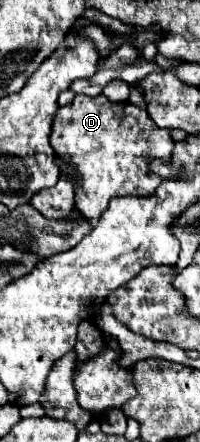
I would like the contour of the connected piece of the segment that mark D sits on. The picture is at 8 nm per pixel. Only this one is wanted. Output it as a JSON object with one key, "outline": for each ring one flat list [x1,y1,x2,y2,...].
{"outline":[[76,95,68,107,58,107,50,145,56,155,64,155,64,159,76,163,76,169,80,171,80,179,72,181,78,187,76,209,90,221,98,221,112,197,150,195,160,179,148,175,148,159,168,159,172,153,172,137,168,129,152,123,148,113,132,103,112,103,104,95]]}

